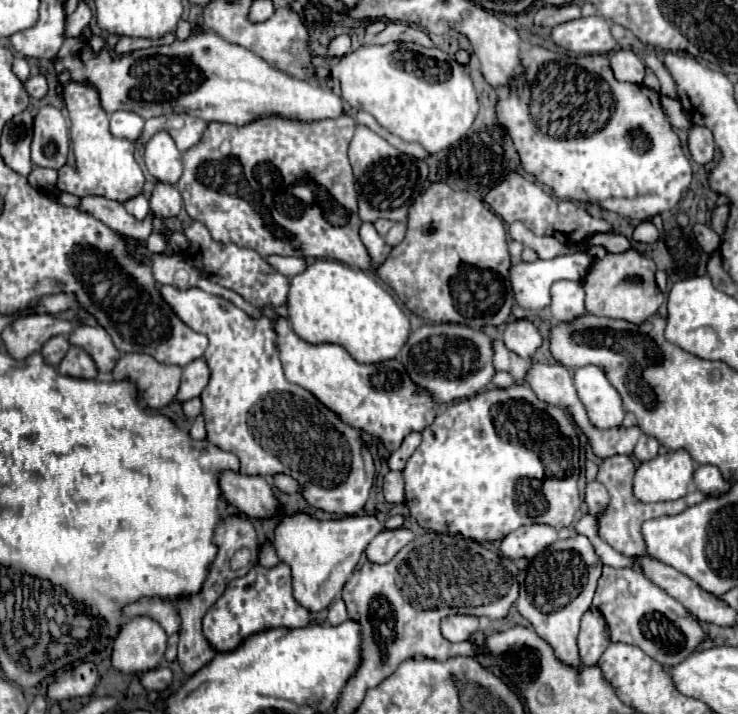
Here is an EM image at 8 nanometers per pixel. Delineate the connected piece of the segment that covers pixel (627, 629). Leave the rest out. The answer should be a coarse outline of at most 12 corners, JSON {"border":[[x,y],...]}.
{"border":[[604,566],[594,594],[612,642],[666,668],[708,638],[642,572]]}

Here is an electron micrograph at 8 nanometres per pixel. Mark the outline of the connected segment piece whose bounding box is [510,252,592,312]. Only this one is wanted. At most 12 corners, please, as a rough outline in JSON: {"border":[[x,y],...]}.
{"border":[[586,252],[510,266],[516,302],[540,312],[558,280],[584,280]]}

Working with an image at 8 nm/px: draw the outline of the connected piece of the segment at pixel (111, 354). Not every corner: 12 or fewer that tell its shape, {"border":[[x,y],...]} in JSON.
{"border":[[80,326],[70,342],[110,374],[120,358],[104,328]]}

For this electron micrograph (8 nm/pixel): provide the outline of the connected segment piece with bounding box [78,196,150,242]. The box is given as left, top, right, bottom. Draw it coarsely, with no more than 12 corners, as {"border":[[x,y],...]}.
{"border":[[80,198],[78,210],[94,214],[112,230],[148,240],[120,202]]}

